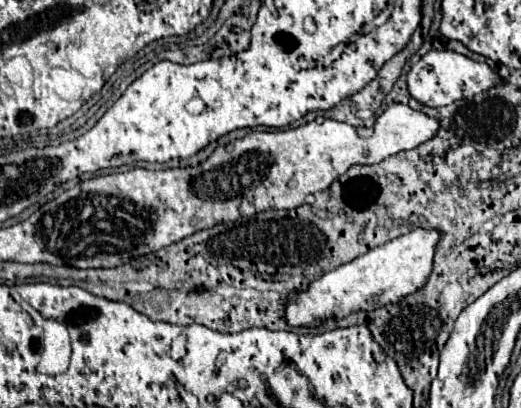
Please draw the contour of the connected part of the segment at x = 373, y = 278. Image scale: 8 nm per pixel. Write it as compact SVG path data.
M414 228L404 236L398 236L364 256L338 266L336 270L314 280L308 290L296 294L296 298L286 308L286 320L292 326L320 326L326 318L344 318L358 310L374 310L384 304L394 304L408 294L420 290L430 272L436 246L442 234L438 230Z

